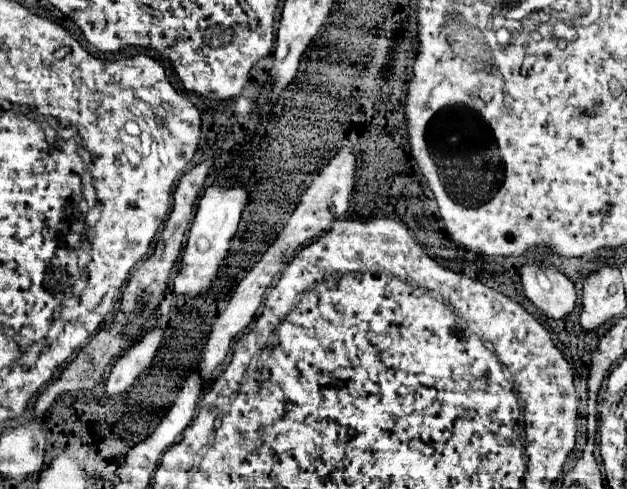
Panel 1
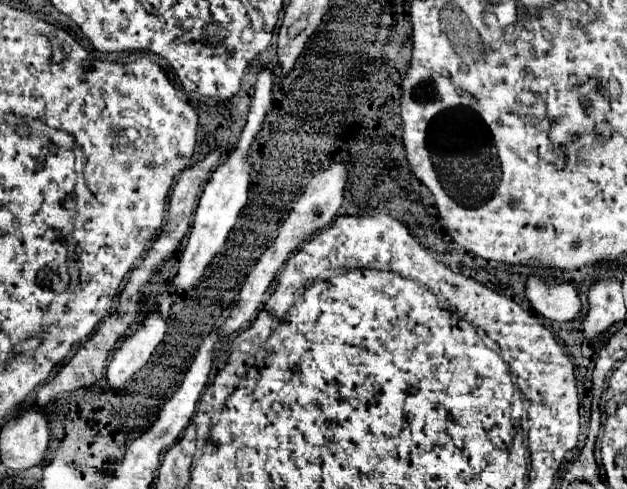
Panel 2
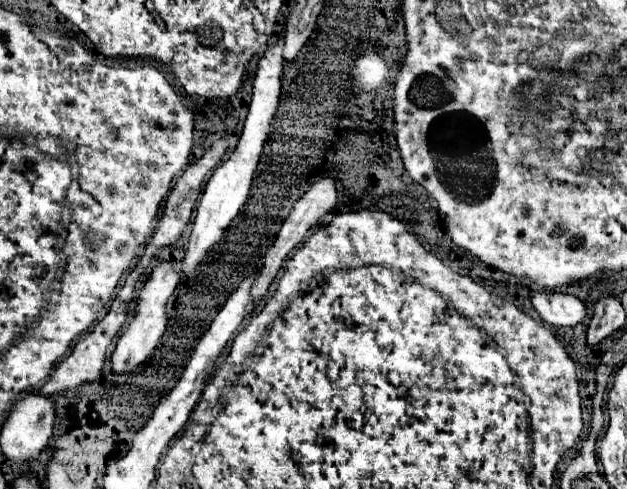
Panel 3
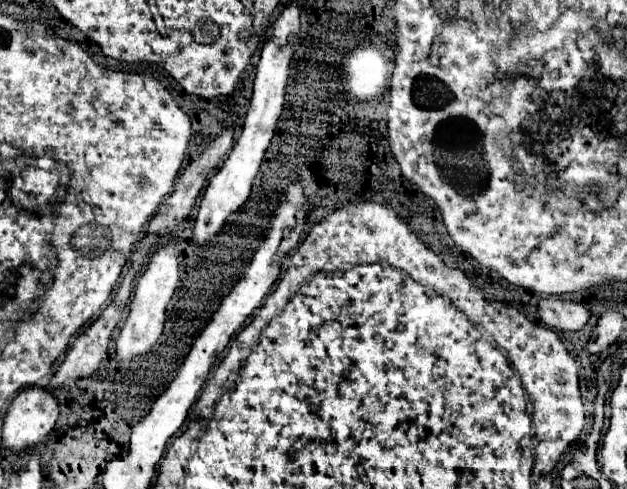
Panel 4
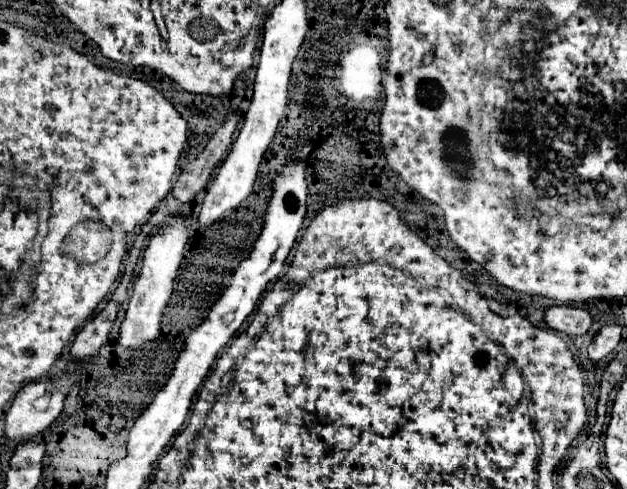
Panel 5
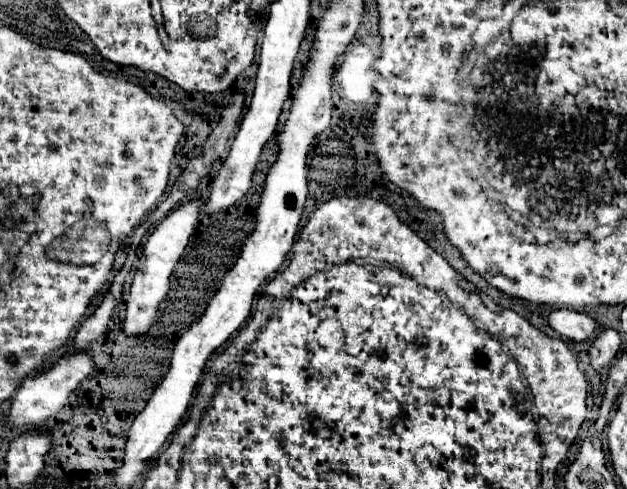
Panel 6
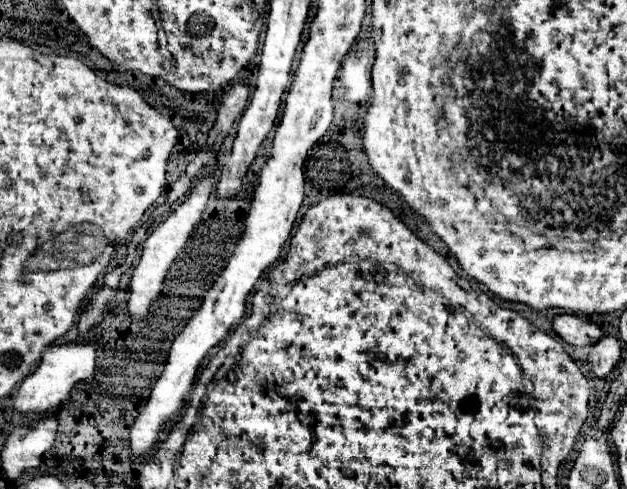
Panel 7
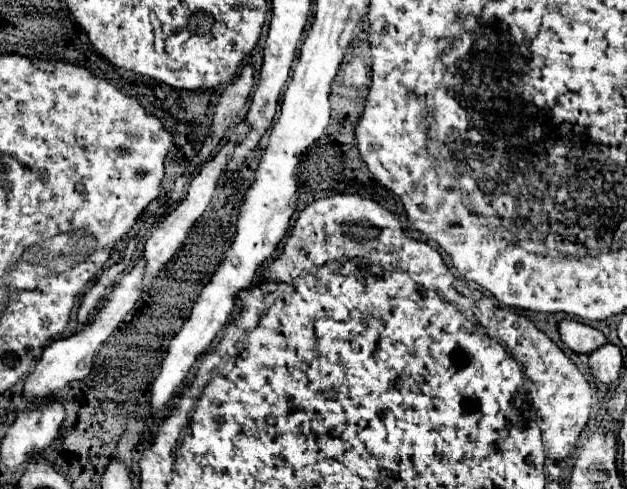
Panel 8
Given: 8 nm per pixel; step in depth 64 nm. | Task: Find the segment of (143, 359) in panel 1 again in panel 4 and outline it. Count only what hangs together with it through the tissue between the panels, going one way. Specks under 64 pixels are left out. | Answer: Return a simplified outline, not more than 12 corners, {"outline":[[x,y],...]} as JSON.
{"outline":[[174,244],[152,252],[138,278],[116,360],[156,344],[180,282]]}

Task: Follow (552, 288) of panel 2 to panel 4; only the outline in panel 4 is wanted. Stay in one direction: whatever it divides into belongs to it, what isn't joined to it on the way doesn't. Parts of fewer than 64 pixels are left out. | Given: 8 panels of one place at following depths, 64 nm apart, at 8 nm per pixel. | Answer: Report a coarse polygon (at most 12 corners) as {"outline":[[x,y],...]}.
{"outline":[[544,296],[538,314],[546,326],[582,330],[590,318],[584,304]]}

